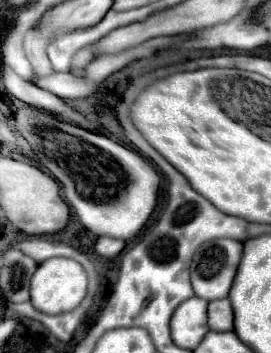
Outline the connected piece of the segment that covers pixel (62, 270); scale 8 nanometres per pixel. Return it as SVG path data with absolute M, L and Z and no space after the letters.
M50 258L50 260L44 260L42 264L38 264L38 268L32 276L30 300L32 300L32 306L44 314L64 314L82 302L82 298L86 296L86 288L88 288L86 272L76 260Z

